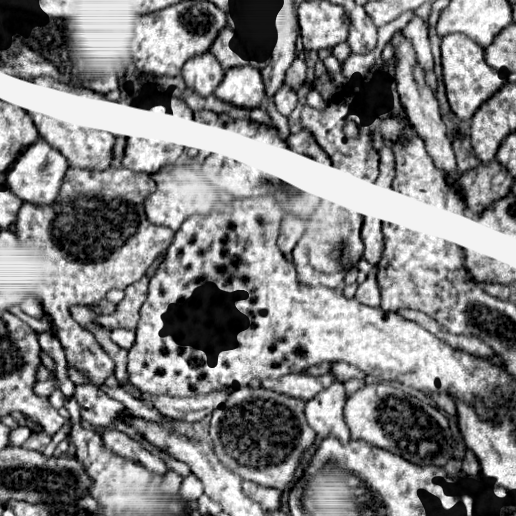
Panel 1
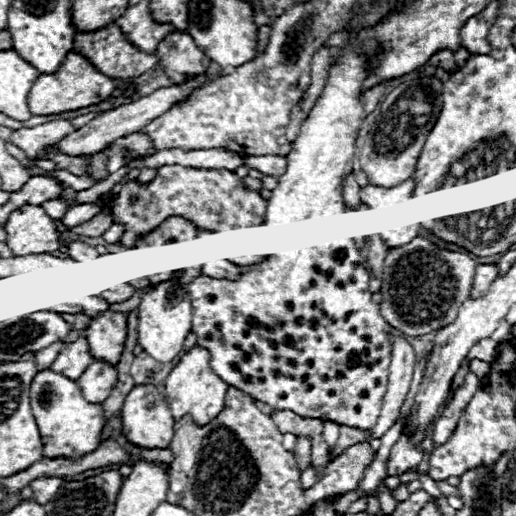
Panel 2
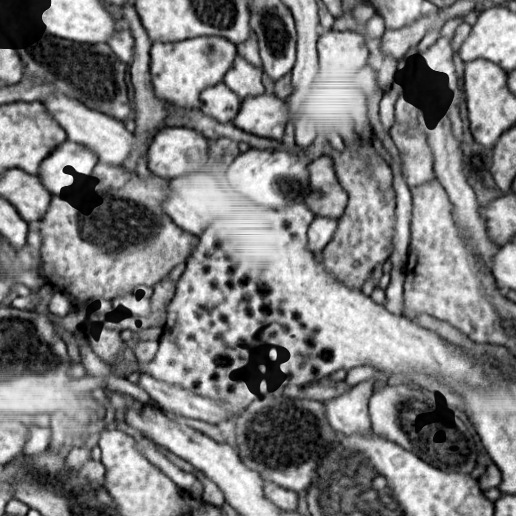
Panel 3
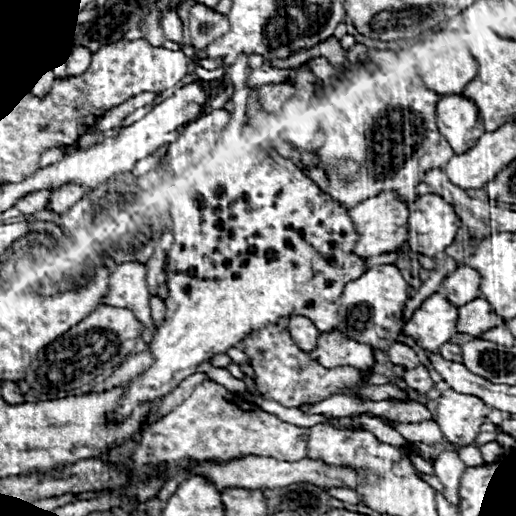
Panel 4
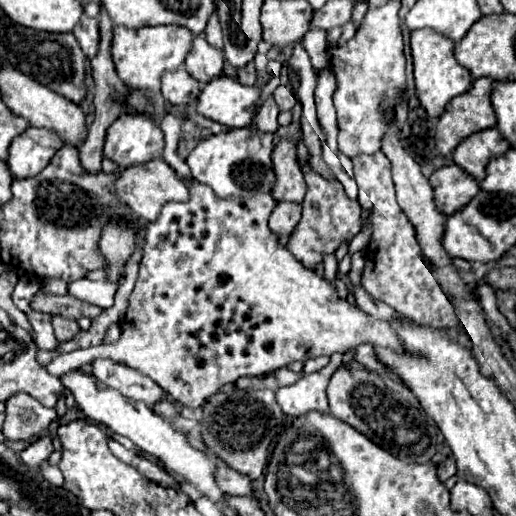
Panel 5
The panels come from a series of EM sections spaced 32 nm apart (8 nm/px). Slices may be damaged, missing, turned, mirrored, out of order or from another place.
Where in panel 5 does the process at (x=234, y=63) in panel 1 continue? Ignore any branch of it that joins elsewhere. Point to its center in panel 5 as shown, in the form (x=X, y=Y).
(x=203, y=63)

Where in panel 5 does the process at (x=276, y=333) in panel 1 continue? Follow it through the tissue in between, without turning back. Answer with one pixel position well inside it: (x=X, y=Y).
(x=217, y=298)

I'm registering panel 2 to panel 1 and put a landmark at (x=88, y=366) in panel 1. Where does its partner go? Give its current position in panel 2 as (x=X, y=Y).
(x=363, y=465)

